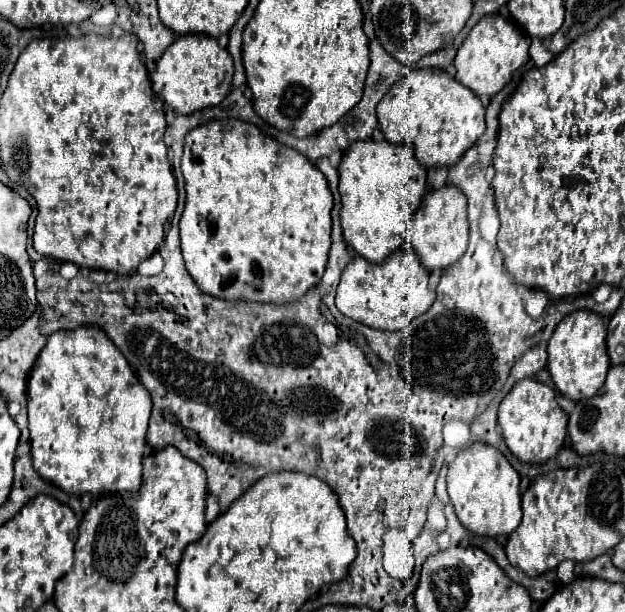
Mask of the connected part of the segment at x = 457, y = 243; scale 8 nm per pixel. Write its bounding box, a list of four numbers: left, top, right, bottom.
[411,184,469,270]

